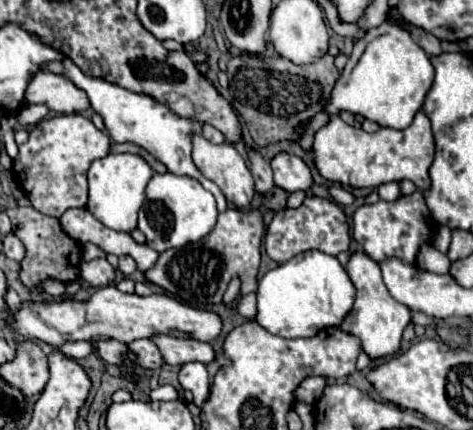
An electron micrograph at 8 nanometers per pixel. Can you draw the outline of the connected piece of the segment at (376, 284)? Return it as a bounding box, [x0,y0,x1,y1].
[340,253,410,359]

